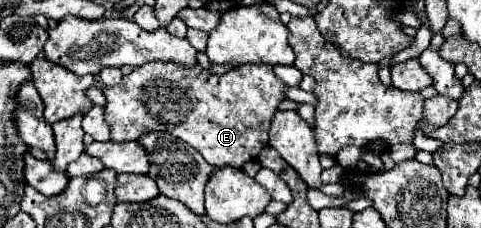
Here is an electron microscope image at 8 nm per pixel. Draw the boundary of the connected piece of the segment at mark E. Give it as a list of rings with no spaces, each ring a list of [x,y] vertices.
[[[147,62],[135,68],[129,76],[123,76],[119,84],[103,88],[107,98],[105,122],[111,126],[113,142],[135,140],[149,132],[173,134],[175,138],[195,148],[215,168],[243,168],[245,162],[255,160],[257,154],[267,146],[269,126],[279,102],[283,100],[285,88],[287,84],[275,76],[273,66],[269,64],[245,64],[227,74],[213,74],[203,70],[199,64],[185,68],[173,62]]]

